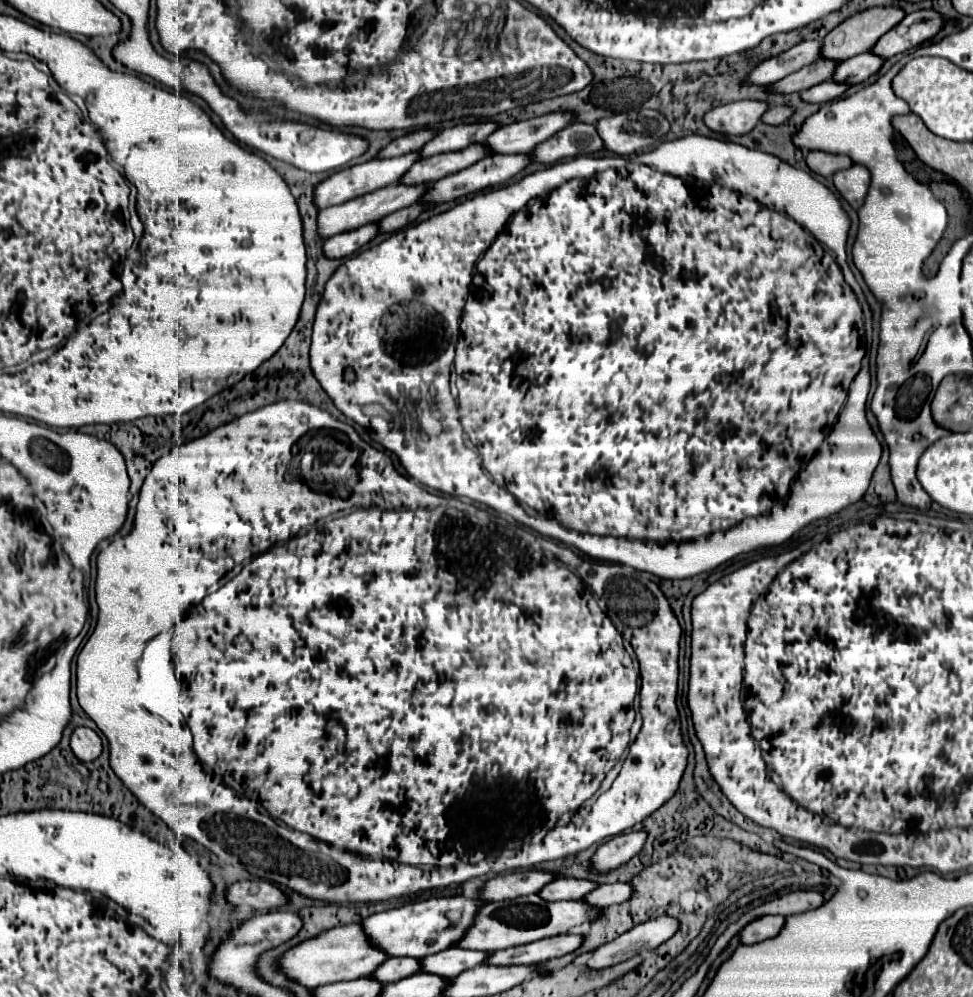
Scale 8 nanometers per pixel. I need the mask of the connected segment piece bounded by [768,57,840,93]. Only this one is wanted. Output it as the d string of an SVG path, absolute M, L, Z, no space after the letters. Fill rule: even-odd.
M822 57L822 59L818 59L818 61L814 61L814 63L806 65L806 67L802 67L800 71L792 73L790 77L784 77L782 81L776 81L776 83L768 85L768 89L782 91L782 93L792 93L792 91L800 93L804 89L810 89L810 87L822 83L822 81L832 79L838 63L840 61L836 61L836 59Z

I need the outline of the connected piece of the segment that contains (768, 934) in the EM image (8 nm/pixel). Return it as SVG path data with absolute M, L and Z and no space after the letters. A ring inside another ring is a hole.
M768 915L768 917L756 919L754 923L744 927L742 943L752 945L752 943L760 943L760 941L772 939L772 937L776 937L782 931L784 923L786 923L786 919L780 917L780 915Z

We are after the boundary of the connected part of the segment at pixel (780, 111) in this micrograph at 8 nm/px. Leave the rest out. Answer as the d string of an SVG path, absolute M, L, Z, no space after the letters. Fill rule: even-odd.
M788 105L770 107L770 111L766 111L766 117L762 117L762 121L768 125L782 125L792 117L792 113L794 113L794 109Z

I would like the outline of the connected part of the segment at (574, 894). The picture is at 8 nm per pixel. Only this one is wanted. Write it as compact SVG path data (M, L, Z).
M560 877L548 883L540 895L542 899L550 901L570 901L570 899L584 899L588 893L598 889L600 885L590 879L574 879L574 877Z

